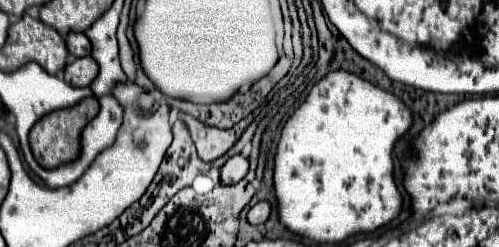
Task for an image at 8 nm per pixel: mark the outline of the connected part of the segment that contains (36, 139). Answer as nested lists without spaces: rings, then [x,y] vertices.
[[[89,96],[71,108],[61,108],[61,110],[45,114],[29,132],[29,144],[31,144],[31,152],[35,160],[43,168],[57,168],[59,164],[75,160],[79,154],[79,134],[83,126],[89,122],[89,116],[93,120],[97,112],[99,112],[99,102],[95,96]]]

